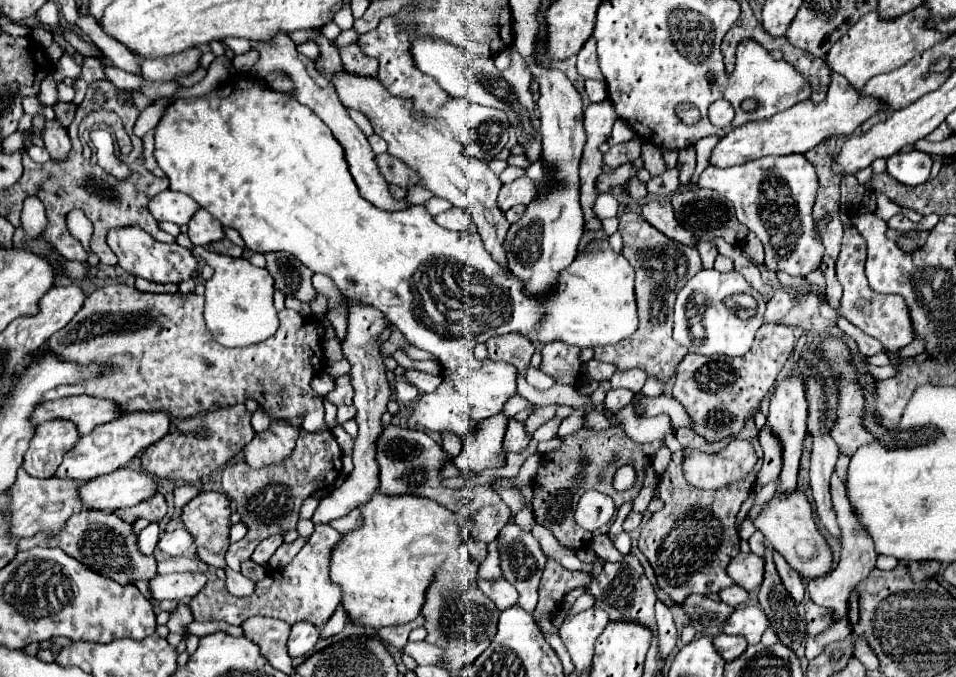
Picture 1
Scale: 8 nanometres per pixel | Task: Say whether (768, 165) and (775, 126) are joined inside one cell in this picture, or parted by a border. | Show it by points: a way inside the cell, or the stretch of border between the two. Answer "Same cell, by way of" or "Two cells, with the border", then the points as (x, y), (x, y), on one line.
Two cells, with the border (710, 163), (719, 168), (726, 168), (744, 164), (746, 161), (756, 160), (768, 155), (805, 154)

